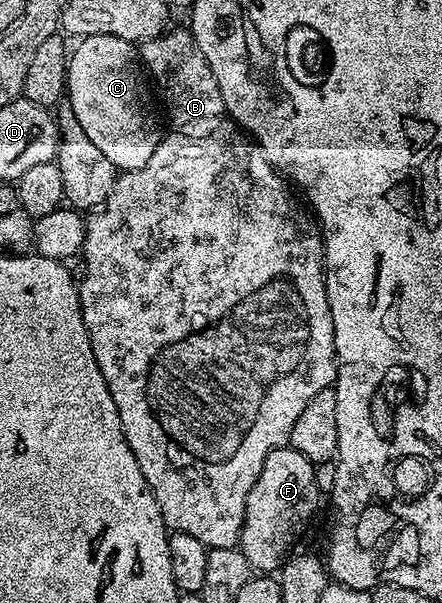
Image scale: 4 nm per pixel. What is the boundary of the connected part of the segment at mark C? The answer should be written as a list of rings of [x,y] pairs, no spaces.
[[[92,35],[91,37],[83,37],[77,42],[78,46],[73,46],[72,52],[68,57],[68,66],[66,68],[66,93],[68,94],[68,103],[70,108],[76,115],[80,127],[84,127],[84,133],[88,135],[88,139],[92,139],[92,143],[96,143],[96,147],[100,147],[100,151],[107,159],[112,159],[112,163],[120,171],[129,171],[131,169],[142,169],[144,163],[148,163],[148,159],[152,159],[152,155],[156,151],[156,147],[164,136],[163,130],[158,130],[158,121],[154,118],[154,105],[150,102],[151,82],[148,80],[147,74],[144,72],[143,62],[140,60],[140,53],[136,50],[135,42],[125,41],[124,39],[116,39],[116,35]]]

